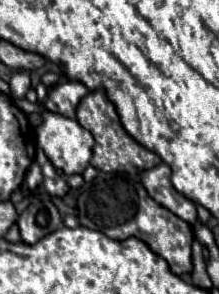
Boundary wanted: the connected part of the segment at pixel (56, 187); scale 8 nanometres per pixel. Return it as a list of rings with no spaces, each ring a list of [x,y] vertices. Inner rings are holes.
[[[38,158],[36,160],[40,166],[42,166],[42,174],[44,174],[44,182],[42,182],[42,186],[46,188],[46,192],[50,194],[50,196],[58,196],[58,198],[62,198],[70,188],[68,188],[68,182],[62,178],[62,176],[58,176],[58,172],[54,170],[54,166],[50,164],[50,160],[46,160],[46,158]]]

